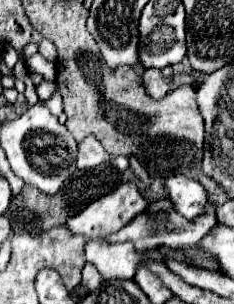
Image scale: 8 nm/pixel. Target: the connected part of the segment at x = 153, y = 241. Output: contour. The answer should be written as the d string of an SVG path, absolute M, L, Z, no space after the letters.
M162 198L154 204L150 204L146 210L142 210L140 214L136 214L126 226L122 226L116 234L110 234L104 238L104 242L108 244L120 244L120 242L132 242L134 248L140 254L146 254L150 250L158 250L158 248L168 248L168 250L182 250L188 246L194 246L198 242L198 238L202 238L202 234L206 234L206 230L210 230L210 226L214 226L214 222L218 222L216 218L216 204L208 204L204 214L200 214L194 220L186 220L184 216L180 216L180 212L174 208L170 198Z

